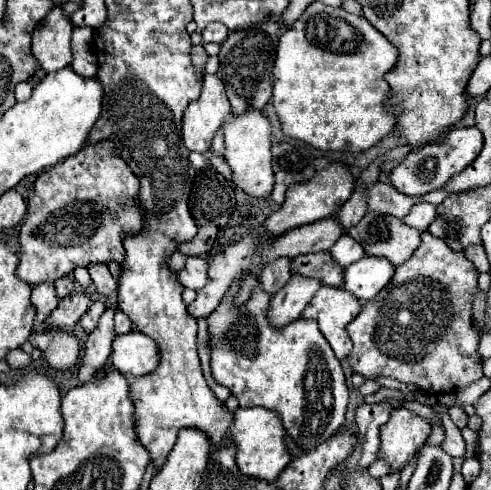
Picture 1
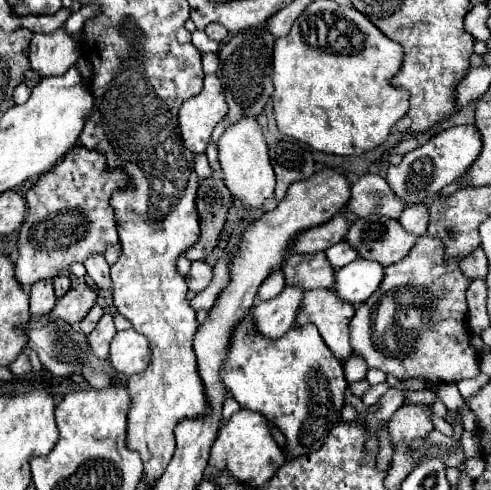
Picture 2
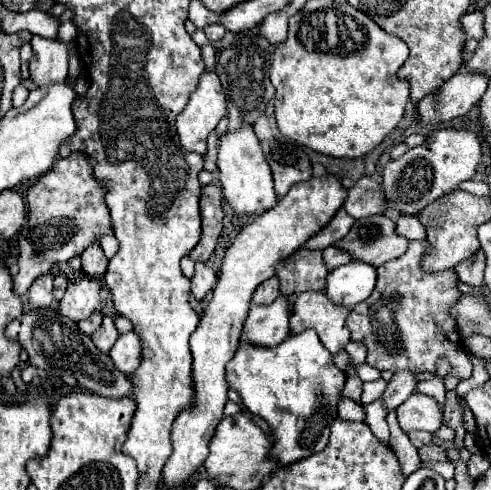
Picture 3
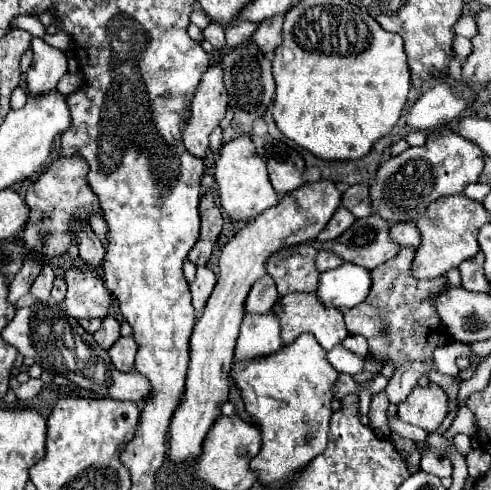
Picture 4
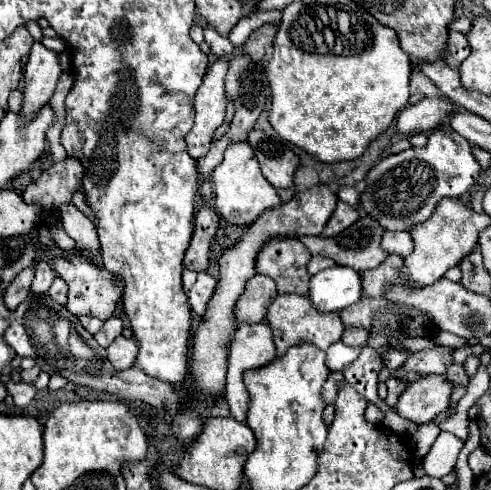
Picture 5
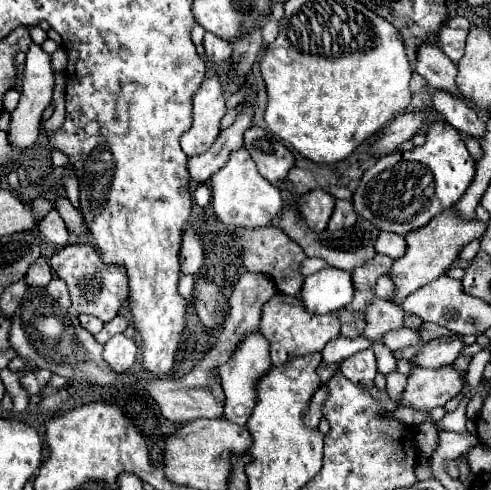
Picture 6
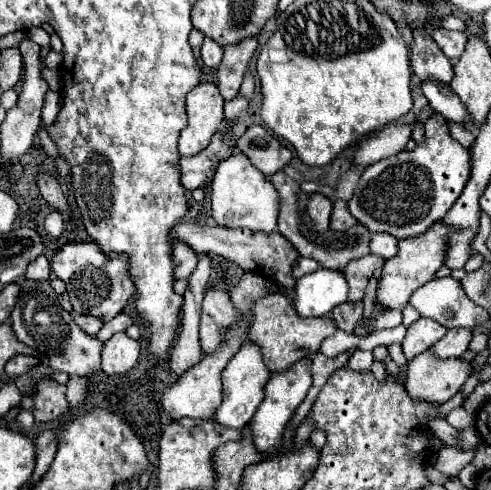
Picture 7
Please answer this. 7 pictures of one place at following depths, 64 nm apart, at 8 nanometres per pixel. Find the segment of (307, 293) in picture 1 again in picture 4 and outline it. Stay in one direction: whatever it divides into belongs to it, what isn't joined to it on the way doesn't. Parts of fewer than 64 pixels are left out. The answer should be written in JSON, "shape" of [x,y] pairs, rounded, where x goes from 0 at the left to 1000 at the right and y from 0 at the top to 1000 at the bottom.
{"shape":[[[558,633],[542,641],[501,641],[481,698],[481,735],[525,731],[574,710],[570,649]]]}

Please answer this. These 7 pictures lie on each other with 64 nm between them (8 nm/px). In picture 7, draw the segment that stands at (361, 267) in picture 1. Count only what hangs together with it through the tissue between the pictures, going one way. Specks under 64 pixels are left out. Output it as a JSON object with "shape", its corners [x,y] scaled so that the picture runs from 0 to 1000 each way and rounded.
{"shape":[[[648,547],[607,571],[599,592],[599,624],[611,645],[664,645],[688,620],[709,612],[709,576],[697,555]]]}

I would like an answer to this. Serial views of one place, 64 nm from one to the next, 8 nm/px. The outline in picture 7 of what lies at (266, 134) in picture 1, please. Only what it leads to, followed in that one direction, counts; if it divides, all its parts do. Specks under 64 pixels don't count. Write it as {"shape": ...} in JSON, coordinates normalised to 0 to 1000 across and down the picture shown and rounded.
{"shape":[[[493,310],[473,314],[444,339],[428,376],[428,408],[432,408],[432,445],[448,461],[542,469],[542,473],[562,469],[570,400],[562,384],[542,367],[542,359]]]}

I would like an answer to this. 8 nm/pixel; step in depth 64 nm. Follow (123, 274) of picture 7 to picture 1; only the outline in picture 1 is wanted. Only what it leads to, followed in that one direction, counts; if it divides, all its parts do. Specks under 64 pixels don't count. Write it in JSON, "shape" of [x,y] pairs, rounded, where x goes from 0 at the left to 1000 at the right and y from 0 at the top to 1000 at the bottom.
{"shape":[[[151,596],[151,604],[134,604],[118,616],[118,629],[94,653],[98,669],[122,669],[130,678],[147,678],[151,661],[167,649],[167,641],[183,629],[187,612],[171,596]]]}

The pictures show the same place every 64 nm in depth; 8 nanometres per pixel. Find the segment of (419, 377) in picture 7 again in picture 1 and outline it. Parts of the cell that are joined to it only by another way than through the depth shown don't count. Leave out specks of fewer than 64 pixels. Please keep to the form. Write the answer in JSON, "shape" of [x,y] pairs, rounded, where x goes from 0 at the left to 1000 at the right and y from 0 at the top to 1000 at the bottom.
{"shape":[[[802,833],[794,841],[790,861],[774,873],[778,910],[770,918],[770,935],[794,951],[790,967],[819,963],[819,955],[851,931],[851,918],[868,906],[876,878],[872,857],[827,833]]]}

